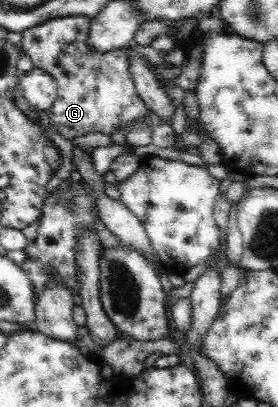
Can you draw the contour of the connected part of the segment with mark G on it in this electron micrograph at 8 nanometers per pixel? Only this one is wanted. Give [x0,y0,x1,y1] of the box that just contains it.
[21,16,148,140]

